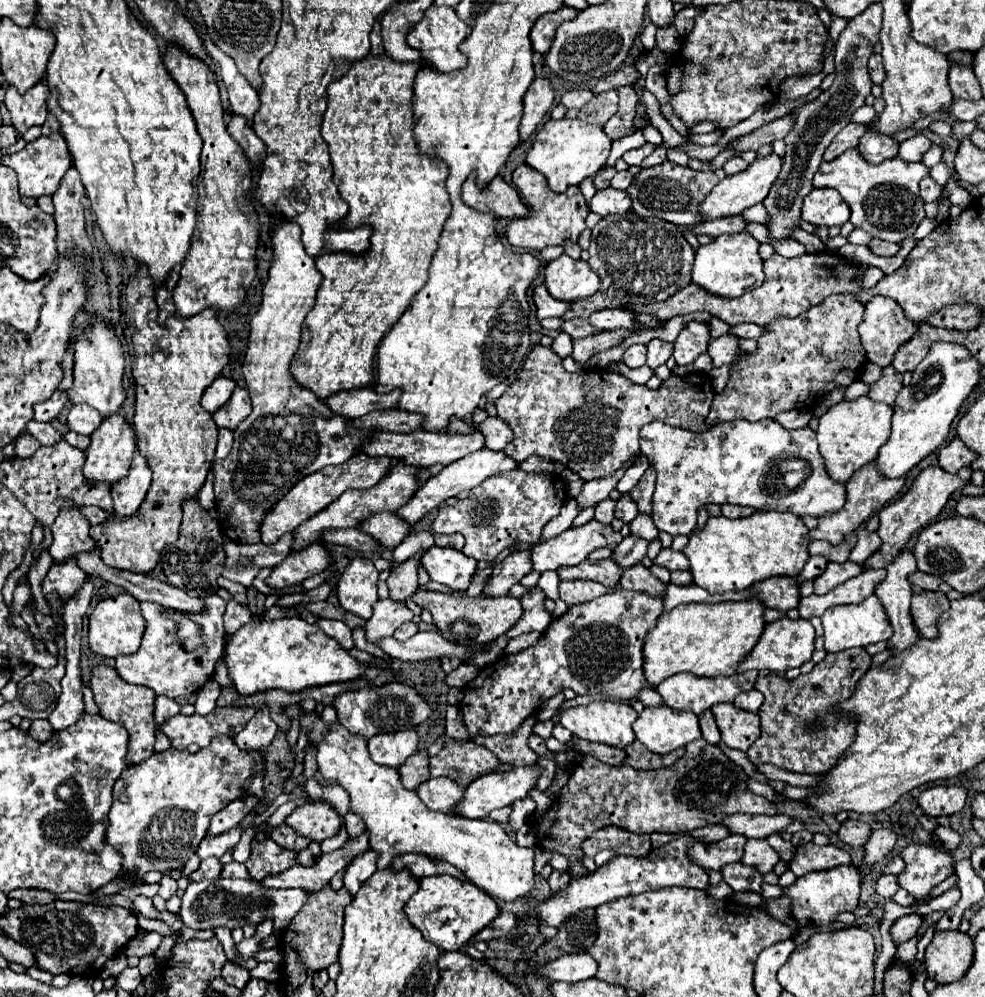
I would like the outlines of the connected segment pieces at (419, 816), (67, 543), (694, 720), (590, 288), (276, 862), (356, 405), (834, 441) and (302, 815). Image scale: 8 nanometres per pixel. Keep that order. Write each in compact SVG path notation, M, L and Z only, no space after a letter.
M289 706L289 718L301 718L301 726L309 730L309 742L317 746L319 772L327 780L335 780L351 796L351 812L363 816L371 832L369 846L377 850L377 868L389 868L397 854L425 854L435 860L445 860L457 866L475 886L485 890L495 900L515 902L533 890L533 858L535 848L517 846L501 828L491 820L471 820L445 812L429 810L413 790L403 788L399 772L375 764L367 752L367 740L347 732L341 724L327 728L315 714L303 714L299 706Z
M65 508L51 526L51 532L53 544L49 548L49 554L57 562L95 548L95 540L89 536L89 522L81 516L79 508Z
M665 704L657 708L645 708L633 722L633 732L641 744L657 754L673 752L701 738L699 718L695 714L675 712Z
M561 254L545 266L545 286L555 300L575 302L599 288L599 276L595 276L587 262Z
M271 838L253 840L251 842L251 856L245 862L251 880L257 880L257 882L267 876L281 874L295 864L297 864L297 852L277 846Z
M355 388L355 390L337 392L325 398L323 404L327 404L333 414L339 414L343 418L361 418L373 410L395 408L395 400L399 400L399 392L389 392L379 396L371 388Z
M861 396L853 402L843 400L831 406L829 412L819 418L819 430L817 430L819 452L825 458L827 474L835 482L847 484L861 466L877 458L879 448L887 442L891 434L891 416L893 410L887 404L873 402L869 396Z
M307 802L287 818L287 824L295 828L295 832L321 842L325 838L339 834L343 826L343 818L327 802L321 802L321 804Z

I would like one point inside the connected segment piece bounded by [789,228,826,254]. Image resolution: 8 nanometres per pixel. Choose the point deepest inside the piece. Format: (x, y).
(813, 244)

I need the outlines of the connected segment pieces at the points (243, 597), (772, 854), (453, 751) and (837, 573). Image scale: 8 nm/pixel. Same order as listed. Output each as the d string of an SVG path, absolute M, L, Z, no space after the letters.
M220 576L217 579L217 584L219 587L228 590L239 604L241 604L242 606L247 606L248 600L247 600L246 588L243 585L227 580L222 576Z
M747 840L745 854L741 858L743 864L749 864L757 868L761 874L767 874L773 870L773 866L779 862L777 852L767 844L767 840Z
M445 736L441 752L429 760L429 774L433 778L451 778L459 786L469 786L475 778L495 772L497 766L497 756L491 750L469 740L465 742Z
M829 562L827 570L823 572L823 576L819 580L815 580L815 592L817 594L827 594L827 590L833 590L835 586L847 582L849 578L855 578L863 568L855 562L845 562L845 564L835 564Z

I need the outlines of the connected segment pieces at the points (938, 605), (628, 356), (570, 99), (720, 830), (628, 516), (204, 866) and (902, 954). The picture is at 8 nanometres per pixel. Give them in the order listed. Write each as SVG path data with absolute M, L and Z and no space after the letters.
M919 592L911 598L911 618L921 638L935 638L935 620L949 608L943 592Z
M633 344L623 354L623 362L629 368L641 368L645 364L645 360L647 360L647 348L645 348L645 344Z
M571 90L571 92L567 92L565 96L563 96L563 104L565 104L565 108L583 108L591 98L593 98L595 94L591 92L591 90Z
M709 824L704 828L688 832L688 835L699 839L705 844L710 844L722 840L725 836L729 836L729 832L727 832L727 828L725 828L725 826L721 826L721 824Z
M629 494L621 496L621 500L617 502L617 508L615 508L615 516L627 524L631 523L633 518L637 516L637 508L635 508L635 502L631 500L631 496L629 496Z
M205 858L201 860L201 866L189 876L189 880L217 880L221 872L221 862L217 858Z
M915 936L915 938L907 940L907 944L899 944L899 946L897 946L895 960L899 960L899 962L911 966L913 960L915 960L915 954L917 954L917 940L919 940L919 938Z

